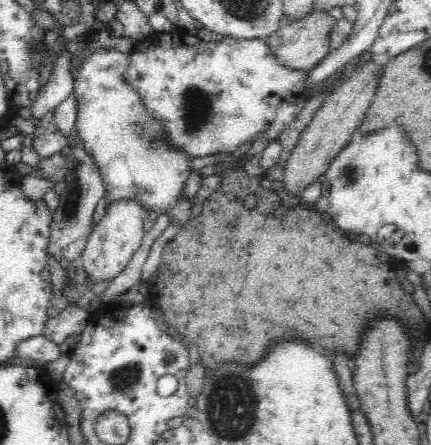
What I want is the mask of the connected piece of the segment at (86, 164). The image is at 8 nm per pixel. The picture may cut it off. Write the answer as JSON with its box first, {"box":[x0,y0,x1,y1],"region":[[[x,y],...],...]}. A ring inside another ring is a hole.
{"box":[45,139,105,262],"region":[[[77,139],[71,143],[71,148],[71,153],[66,156],[68,172],[65,176],[65,185],[60,194],[59,206],[51,214],[49,243],[45,251],[46,255],[54,256],[57,261],[64,258],[68,262],[77,262],[93,229],[92,214],[105,190],[100,177],[100,168],[93,162],[91,154],[86,152],[83,142]]]}

